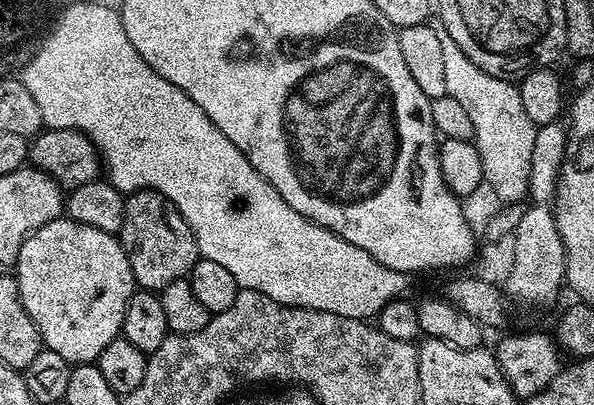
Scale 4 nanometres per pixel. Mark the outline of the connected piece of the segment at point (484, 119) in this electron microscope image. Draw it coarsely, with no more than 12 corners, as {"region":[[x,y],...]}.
{"region":[[448,27],[445,94],[475,125],[483,177],[502,204],[529,193],[538,129],[521,88],[483,73]]}

